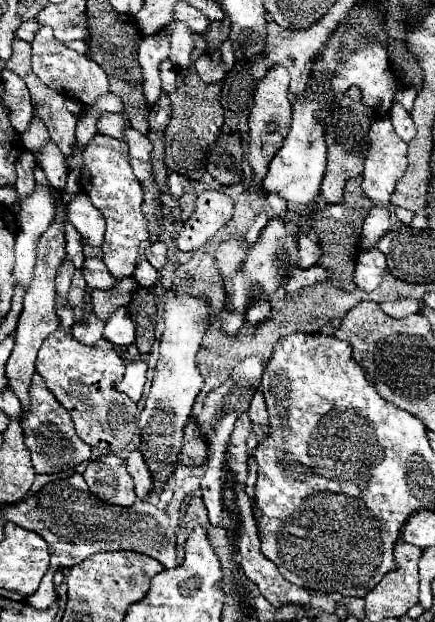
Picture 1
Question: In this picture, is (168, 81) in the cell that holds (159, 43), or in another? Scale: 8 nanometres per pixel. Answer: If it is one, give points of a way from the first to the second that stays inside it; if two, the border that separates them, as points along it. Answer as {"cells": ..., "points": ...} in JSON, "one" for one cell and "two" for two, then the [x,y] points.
{"cells":"two","points":[[162,91],[162,82],[160,79],[159,68],[164,61],[167,61]]}

